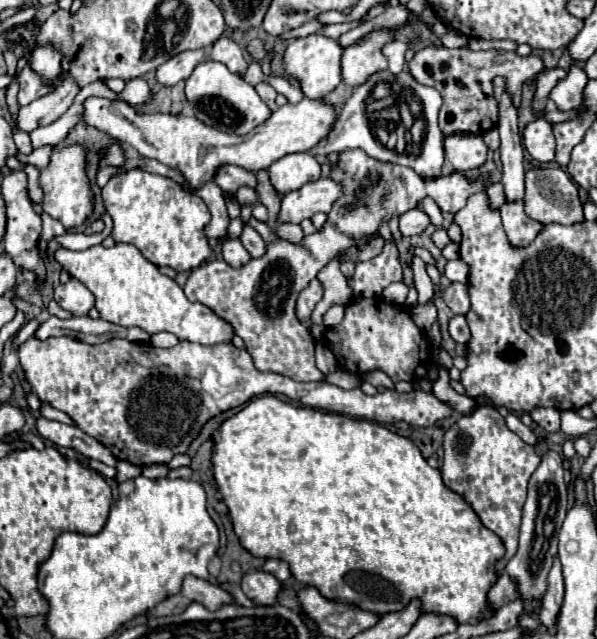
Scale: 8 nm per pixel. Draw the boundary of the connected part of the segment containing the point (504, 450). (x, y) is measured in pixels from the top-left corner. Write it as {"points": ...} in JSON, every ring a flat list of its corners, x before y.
{"points":[[476,406,470,414,458,418,458,422,444,434,444,484,462,494,472,504,482,524,502,538,506,554,496,566,498,572,502,572,508,558,516,554,526,486,538,464,540,456,534,452,534,446,508,430,504,418,490,406]]}

